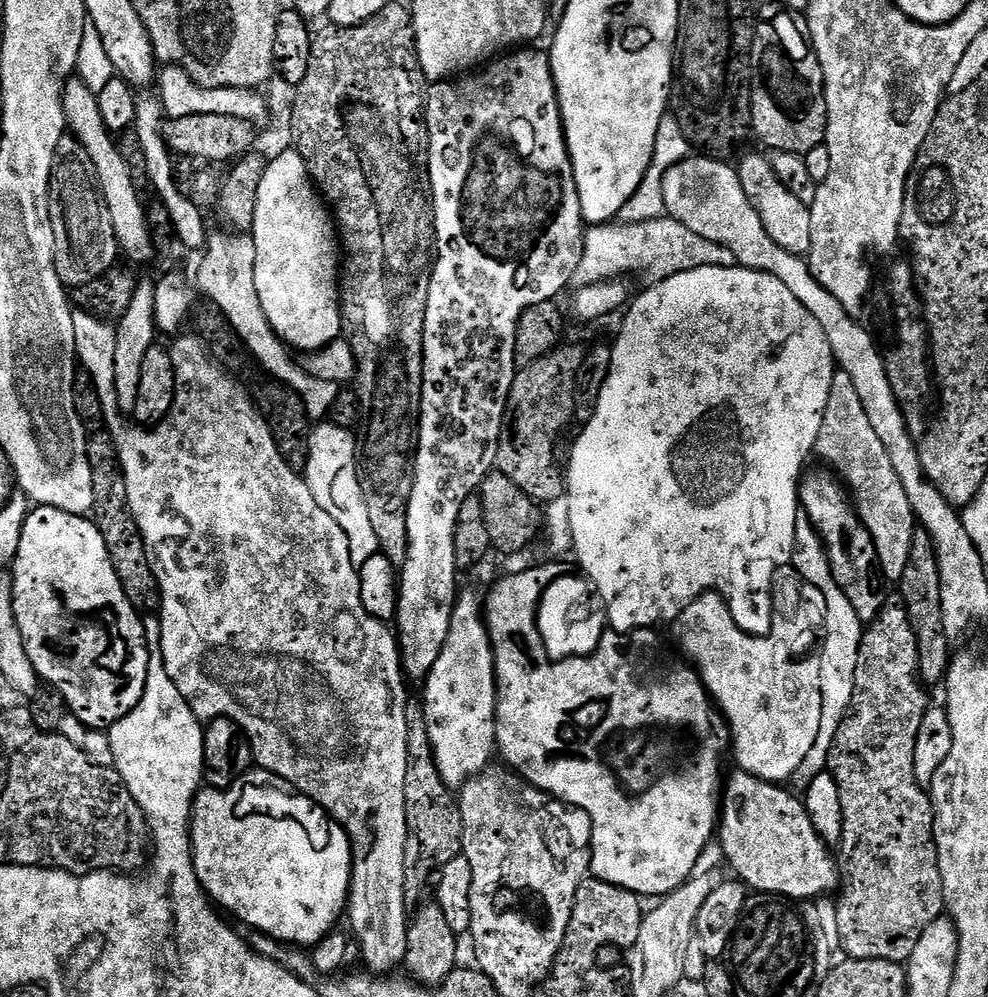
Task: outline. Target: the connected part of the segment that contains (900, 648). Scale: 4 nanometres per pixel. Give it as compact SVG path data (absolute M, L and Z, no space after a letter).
M899 594L889 595L885 599L880 613L872 620L867 621L864 628L864 637L858 650L858 670L854 678L852 706L840 724L830 753L830 771L832 777L838 782L838 790L842 798L842 814L844 815L844 829L838 845L838 851L840 851L840 856L838 852L838 876L842 883L838 888L840 897L835 897L834 903L838 914L839 947L844 948L843 955L845 957L853 960L889 960L895 964L904 964L910 958L910 954L914 954L914 946L918 946L918 938L922 938L922 930L926 930L926 926L930 926L930 922L934 922L946 912L942 874L936 853L932 797L926 791L925 785L916 781L914 774L914 742L918 734L918 726L922 726L924 712L930 707L930 700L924 691L926 688L920 679L920 663L918 662L918 638L914 638L914 626L910 626L910 614L906 610L906 602Z

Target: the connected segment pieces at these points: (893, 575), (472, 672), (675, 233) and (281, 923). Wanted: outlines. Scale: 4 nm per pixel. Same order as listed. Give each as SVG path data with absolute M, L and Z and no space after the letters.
M836 373L814 452L817 457L820 455L832 463L831 471L846 485L860 521L866 530L870 530L870 538L874 538L874 550L878 550L878 562L885 581L899 582L910 558L918 521L910 506L910 498L906 498L906 490L902 490L902 478L898 478L890 454L886 454L886 446L882 446L874 426L870 426L870 418L866 418L866 410L858 398L858 390L854 390L850 374Z
M461 591L456 598L456 605L452 611L450 618L450 634L446 634L446 642L442 646L442 654L438 654L438 662L434 662L434 666L430 670L427 680L423 681L424 697L422 703L424 705L424 717L426 718L426 730L430 734L430 746L434 750L434 758L438 766L438 774L442 774L442 778L448 784L448 787L453 790L459 790L464 787L464 783L472 776L477 776L485 768L493 763L492 752L497 751L496 746L496 659L492 656L492 643L488 640L488 630L482 615L482 596L476 592Z
M671 218L647 220L637 224L609 222L589 227L584 234L584 253L574 272L575 287L596 284L598 281L631 277L631 272L645 272L648 278L664 279L698 266L737 267L736 255L710 238L701 238L694 230L686 230L682 222Z
M253 770L247 772L241 780L235 780L228 788L205 787L196 793L196 800L192 803L192 865L200 880L200 885L204 887L209 897L221 909L229 908L242 923L249 924L249 929L273 936L281 944L315 946L337 927L336 919L339 916L341 919L345 915L348 889L352 886L352 839L338 821L322 810L322 806L318 806L308 796L295 791L292 785L287 784L281 776L276 776L273 772Z

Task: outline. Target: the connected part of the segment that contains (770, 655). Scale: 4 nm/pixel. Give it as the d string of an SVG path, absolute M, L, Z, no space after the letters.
M798 579L792 580L788 584L788 588L784 592L784 596L790 603L796 604L792 608L793 616L787 616L786 613L777 611L774 616L774 634L770 636L751 636L743 632L741 628L734 622L732 611L728 609L727 602L722 599L717 592L705 592L703 596L699 596L694 602L690 602L690 606L686 606L686 610L674 621L676 627L676 640L680 643L680 648L689 656L687 659L691 661L697 672L700 674L701 680L704 681L705 688L708 689L709 696L712 697L717 709L722 713L730 733L730 748L734 753L736 751L736 760L739 771L749 772L763 780L771 780L773 782L788 782L795 777L798 766L802 766L802 762L806 758L806 754L810 754L810 746L814 746L814 738L818 738L818 726L822 722L822 678L820 677L820 658L818 652L818 637L821 635L824 627L824 597L819 593L812 591L811 584L808 580Z

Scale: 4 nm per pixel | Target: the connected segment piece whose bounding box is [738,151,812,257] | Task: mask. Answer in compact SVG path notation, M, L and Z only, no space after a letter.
M763 151L760 152L748 152L744 157L742 157L743 155L739 157L741 160L740 164L738 163L738 171L742 190L746 190L746 198L750 198L754 210L758 210L758 214L766 226L766 234L770 234L770 238L774 238L774 242L778 242L778 246L782 246L782 250L795 256L807 257L810 250L811 207L798 202L798 198L794 198L794 194L790 194L790 190L786 190L786 186L778 178L778 174L774 174L771 159Z

